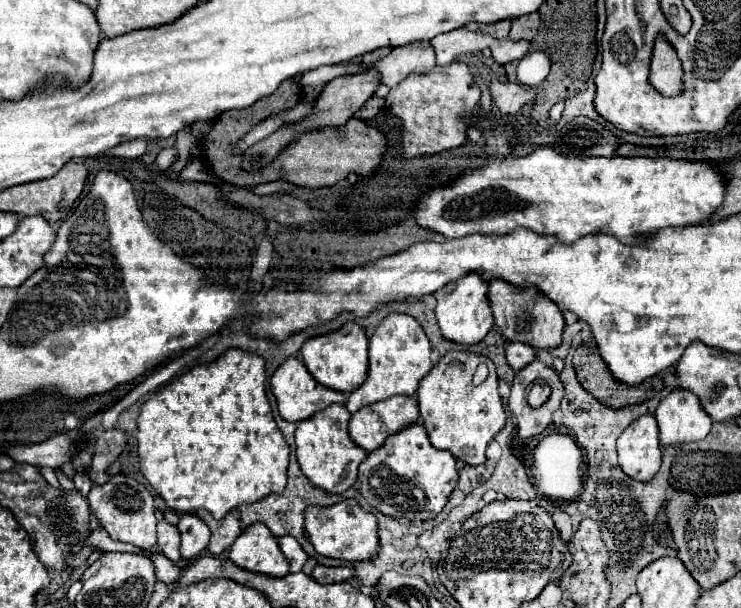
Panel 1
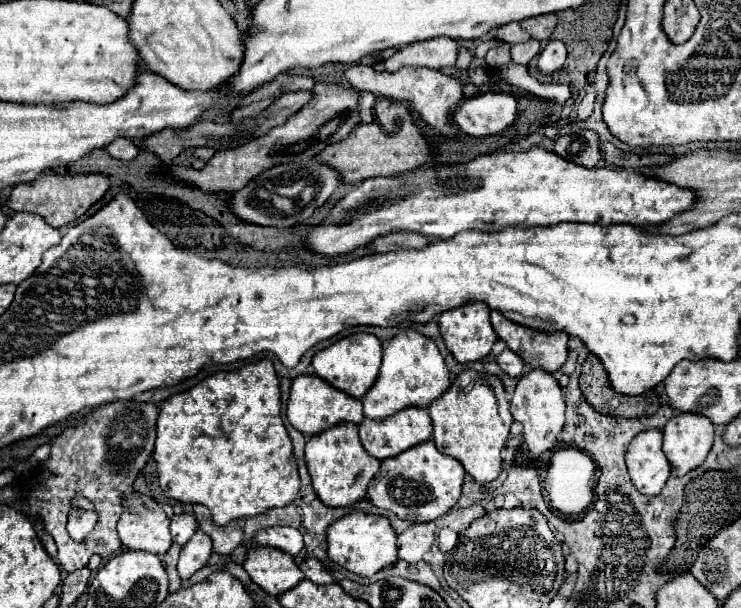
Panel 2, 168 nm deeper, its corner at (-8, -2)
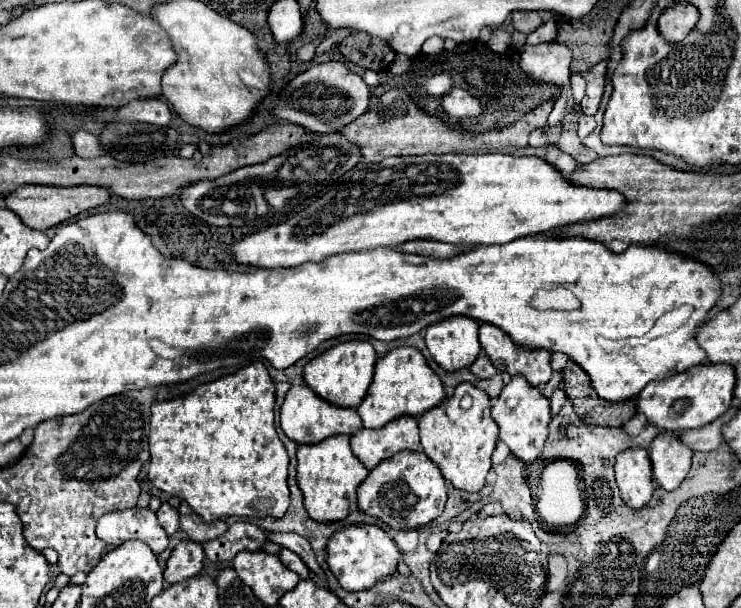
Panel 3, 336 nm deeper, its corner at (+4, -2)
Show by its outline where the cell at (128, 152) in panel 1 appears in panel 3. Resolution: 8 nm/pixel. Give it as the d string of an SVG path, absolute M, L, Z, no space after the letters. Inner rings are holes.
M78 130L74 136L72 136L72 150L76 156L80 158L92 158L92 156L102 156L106 154L100 144L98 144L98 138L90 132L84 132L84 130Z

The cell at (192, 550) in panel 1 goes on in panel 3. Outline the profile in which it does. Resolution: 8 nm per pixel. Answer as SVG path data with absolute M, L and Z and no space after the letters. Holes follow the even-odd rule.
M186 538L176 544L172 556L168 558L168 564L164 570L164 580L168 584L176 584L186 578L192 578L202 570L202 562L204 562L202 546Z

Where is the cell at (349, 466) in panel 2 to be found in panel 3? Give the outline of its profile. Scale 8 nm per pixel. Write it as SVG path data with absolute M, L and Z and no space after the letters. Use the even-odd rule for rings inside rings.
M330 436L320 444L298 446L298 486L304 494L304 508L316 522L340 522L356 508L356 488L366 480L368 470L350 450L348 436Z

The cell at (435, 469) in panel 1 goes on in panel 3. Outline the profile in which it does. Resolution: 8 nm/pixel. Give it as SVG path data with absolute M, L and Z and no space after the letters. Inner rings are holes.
M398 452L394 458L378 464L368 474L368 478L358 486L358 506L360 506L360 510L368 516L382 520L386 526L390 526L394 530L422 528L422 526L430 524L432 520L436 520L442 514L444 504L446 504L446 496L448 496L446 480L440 476L440 470L436 470L436 466L426 460L426 456L422 452Z

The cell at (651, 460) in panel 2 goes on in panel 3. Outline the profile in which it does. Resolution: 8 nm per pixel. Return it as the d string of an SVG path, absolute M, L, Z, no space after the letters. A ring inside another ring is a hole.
M642 448L620 452L616 456L614 472L620 496L628 504L628 508L632 510L644 508L654 492L652 464L648 464L648 452Z

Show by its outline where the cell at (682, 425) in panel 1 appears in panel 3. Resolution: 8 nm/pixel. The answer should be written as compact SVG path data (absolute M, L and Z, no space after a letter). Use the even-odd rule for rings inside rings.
M664 432L660 434L650 446L650 462L652 462L652 476L658 486L666 492L676 490L690 470L692 450L684 448L676 434Z

